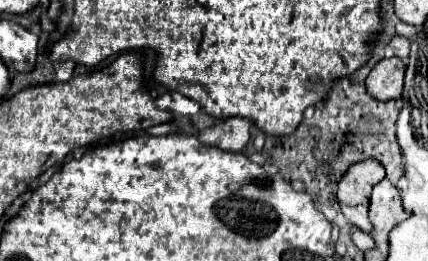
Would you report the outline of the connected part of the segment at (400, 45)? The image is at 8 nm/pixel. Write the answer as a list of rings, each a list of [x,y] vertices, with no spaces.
[[[392,37],[392,41],[390,41],[390,47],[392,47],[392,51],[394,51],[394,55],[396,57],[400,57],[400,59],[404,59],[404,57],[408,57],[408,49],[410,49],[410,41],[406,39],[406,37]]]

